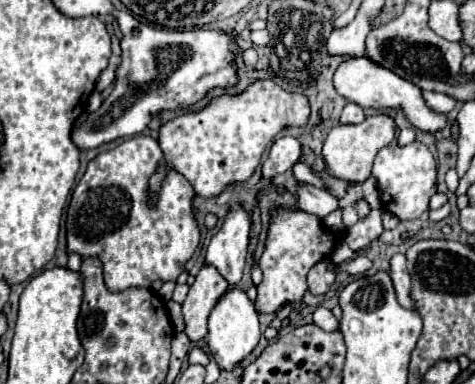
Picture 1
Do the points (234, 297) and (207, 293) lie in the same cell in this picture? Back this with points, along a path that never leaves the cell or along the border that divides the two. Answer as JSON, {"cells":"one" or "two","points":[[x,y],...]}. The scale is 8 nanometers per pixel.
{"cells":"two","points":[[203,342],[204,337],[208,334],[210,313],[219,301],[219,298],[230,287]]}

